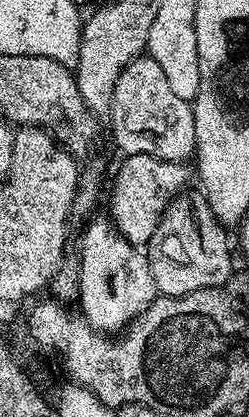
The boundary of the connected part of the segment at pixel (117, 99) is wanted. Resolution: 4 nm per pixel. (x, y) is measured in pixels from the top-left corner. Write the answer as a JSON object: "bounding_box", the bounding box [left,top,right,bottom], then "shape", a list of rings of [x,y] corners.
{"bounding_box":[108,54,198,162],"shape":[[[149,54],[137,56],[120,74],[116,80],[116,90],[112,94],[112,106],[108,113],[108,121],[114,130],[114,144],[122,154],[148,154],[157,160],[177,160],[186,162],[195,155],[198,143],[196,142],[196,122],[191,101],[180,98],[172,91],[164,70],[152,59]]]}

